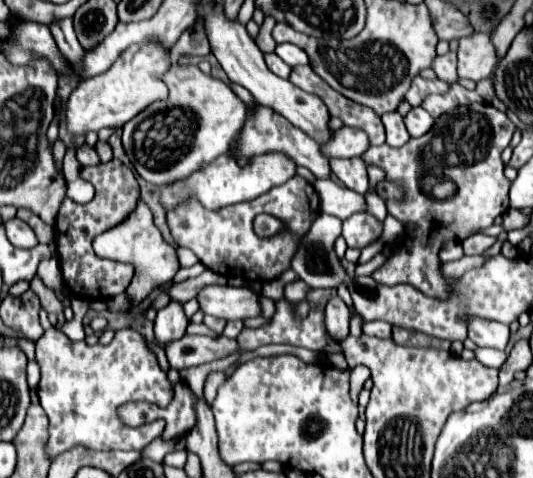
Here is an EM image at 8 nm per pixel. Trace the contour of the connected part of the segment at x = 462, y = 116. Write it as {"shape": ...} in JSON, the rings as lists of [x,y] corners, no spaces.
{"shape":[[[472,103],[468,107],[458,107],[452,113],[444,113],[442,117],[436,119],[432,129],[418,137],[410,139],[404,147],[394,149],[388,145],[378,145],[370,147],[368,153],[364,153],[366,163],[374,163],[386,171],[388,181],[402,183],[406,189],[406,199],[404,201],[388,201],[388,213],[400,219],[402,223],[414,223],[416,229],[406,235],[398,251],[386,259],[386,263],[372,273],[372,277],[382,283],[382,285],[400,285],[408,283],[416,287],[418,291],[426,293],[428,297],[434,299],[446,299],[450,297],[454,289],[456,277],[444,277],[440,271],[440,257],[438,251],[442,247],[444,239],[464,239],[466,235],[474,233],[476,229],[490,227],[498,215],[502,215],[509,208],[510,181],[504,177],[504,163],[502,163],[502,151],[510,145],[512,133],[514,133],[514,123],[494,109],[492,105],[482,105],[482,103]]]}

